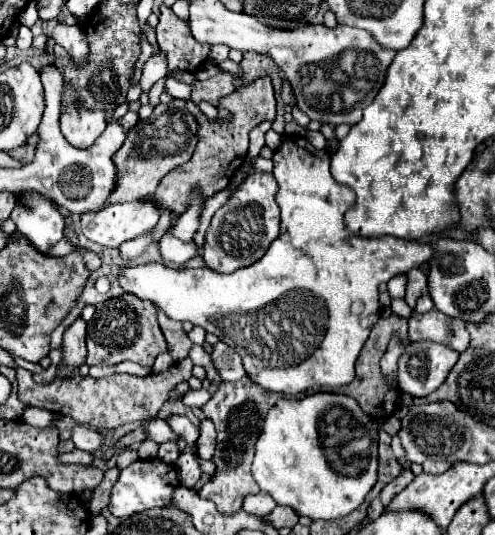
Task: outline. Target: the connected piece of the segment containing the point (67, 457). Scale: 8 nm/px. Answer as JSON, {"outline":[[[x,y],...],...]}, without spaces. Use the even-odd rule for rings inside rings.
{"outline":[[[75,449],[75,451],[71,451],[71,453],[61,455],[59,463],[63,463],[63,465],[71,465],[71,463],[83,463],[83,465],[89,465],[91,459],[93,459],[91,453],[85,453],[85,451],[81,451],[81,449]]]}

